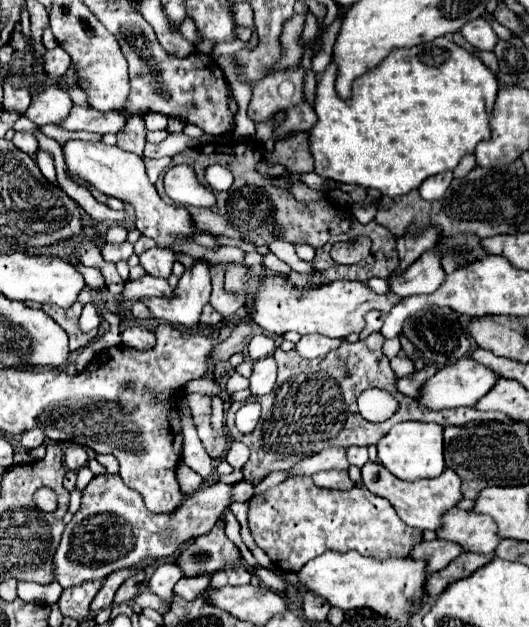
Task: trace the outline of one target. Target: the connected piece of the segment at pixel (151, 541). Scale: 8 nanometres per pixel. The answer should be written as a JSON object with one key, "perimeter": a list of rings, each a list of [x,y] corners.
{"perimeter":[[[100,474],[94,476],[90,480],[90,484],[82,490],[82,506],[80,510],[72,516],[72,522],[66,524],[60,546],[56,548],[56,556],[54,556],[54,574],[56,574],[56,582],[62,588],[70,588],[76,584],[82,584],[84,580],[98,580],[104,578],[108,574],[112,574],[114,570],[120,568],[130,568],[138,562],[142,562],[148,556],[154,558],[168,558],[172,556],[184,542],[194,540],[198,536],[204,536],[212,530],[212,526],[220,520],[222,512],[230,506],[230,492],[232,486],[224,484],[224,482],[216,482],[208,488],[200,488],[198,492],[194,492],[192,496],[186,496],[186,500],[182,502],[180,508],[176,508],[170,514],[152,514],[144,508],[144,502],[140,498],[140,494],[132,488],[128,488],[118,474]]]}

